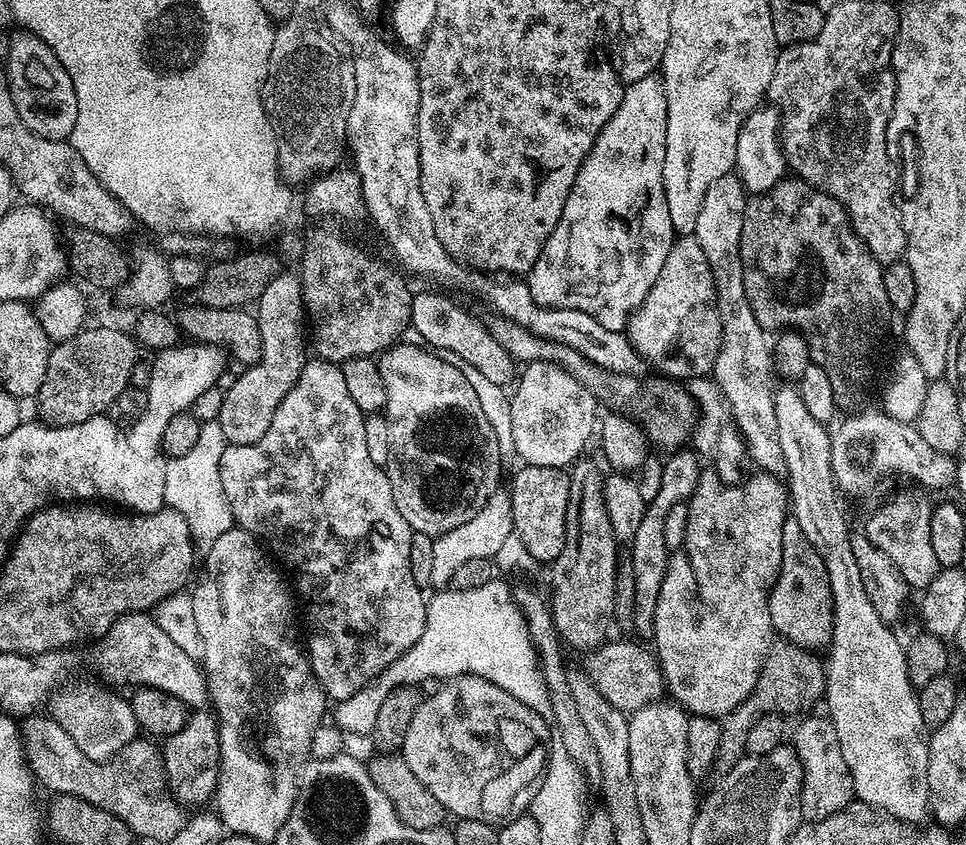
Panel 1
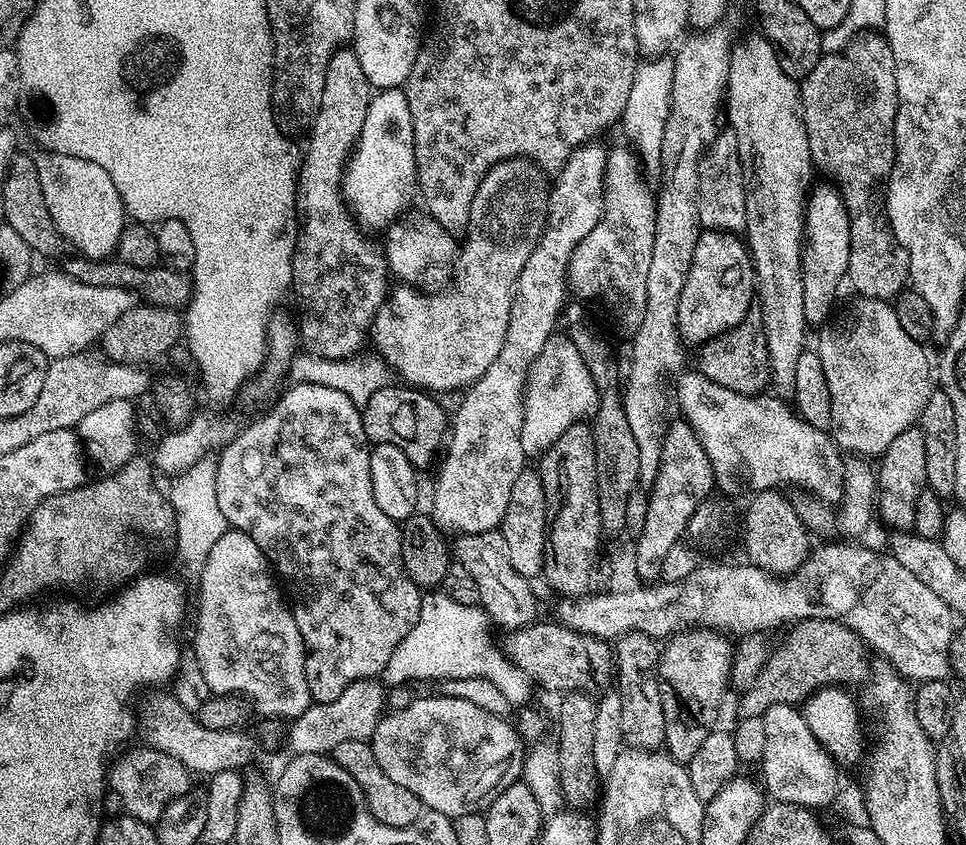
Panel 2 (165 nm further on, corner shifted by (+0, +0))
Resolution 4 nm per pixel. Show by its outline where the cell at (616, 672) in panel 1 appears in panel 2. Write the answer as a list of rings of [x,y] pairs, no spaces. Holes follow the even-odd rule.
[[[534,622],[524,628],[509,631],[505,635],[507,637],[504,644],[502,643],[505,656],[524,672],[529,681],[537,687],[540,685],[546,690],[560,692],[559,694],[579,691],[595,692],[594,690],[604,687],[609,678],[611,681],[614,672],[614,656],[611,647],[603,639],[583,635],[578,630],[568,630],[558,624],[540,623]]]

